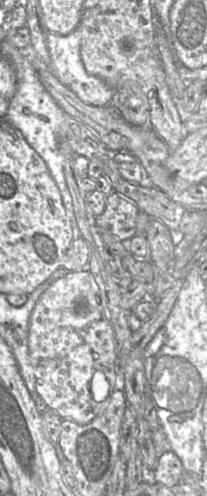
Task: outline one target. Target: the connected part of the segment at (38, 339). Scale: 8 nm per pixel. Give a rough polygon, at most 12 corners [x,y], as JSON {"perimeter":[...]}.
{"perimeter":[[89,271],[30,315],[36,393],[90,423],[121,388],[114,330]]}

